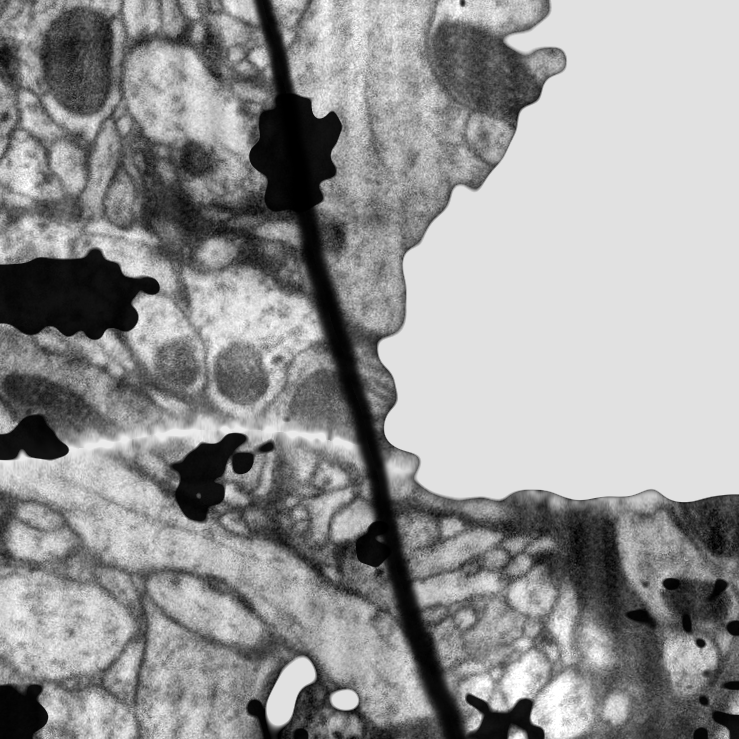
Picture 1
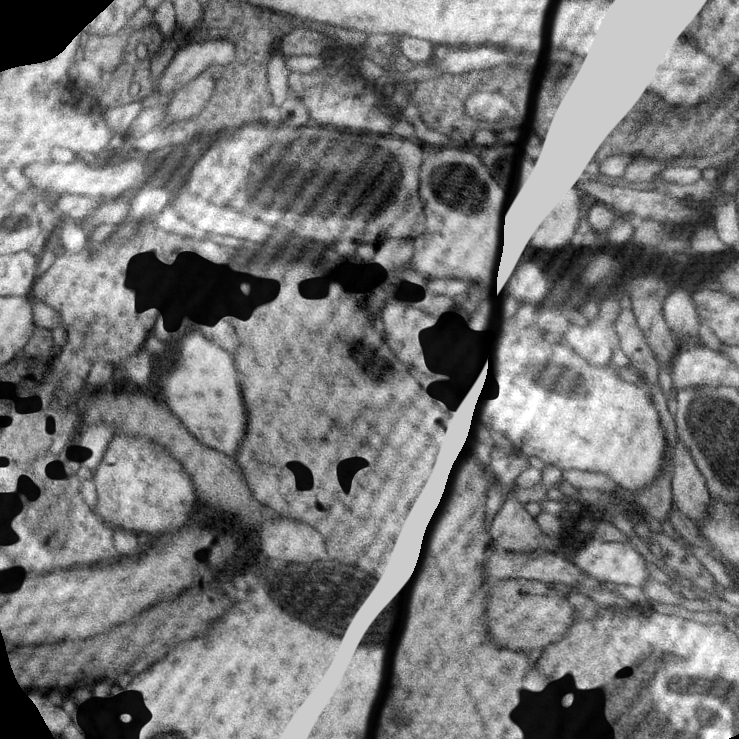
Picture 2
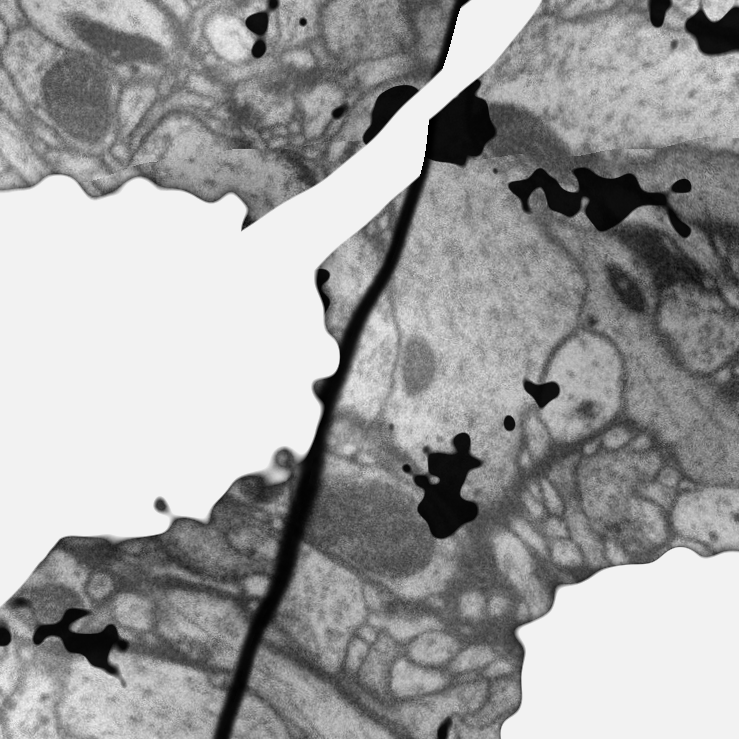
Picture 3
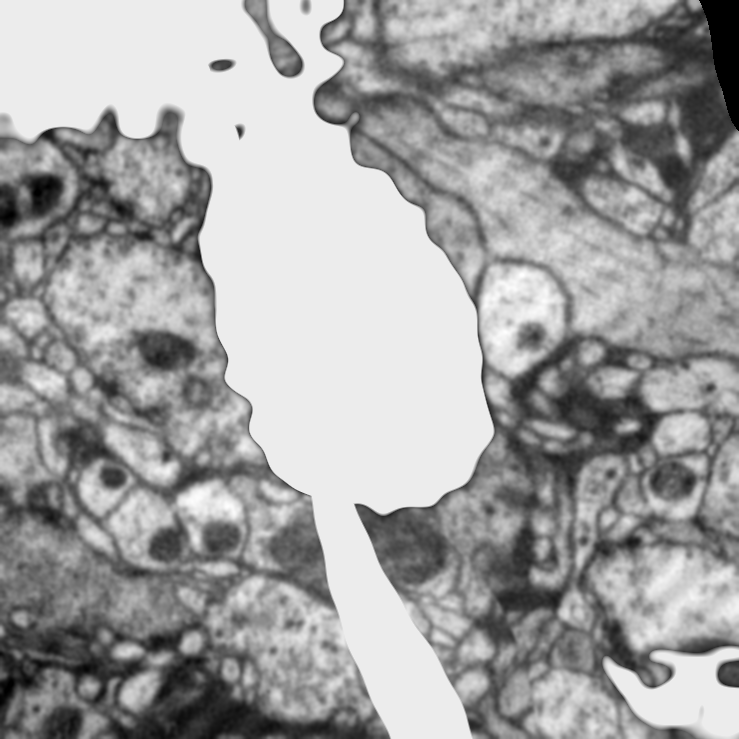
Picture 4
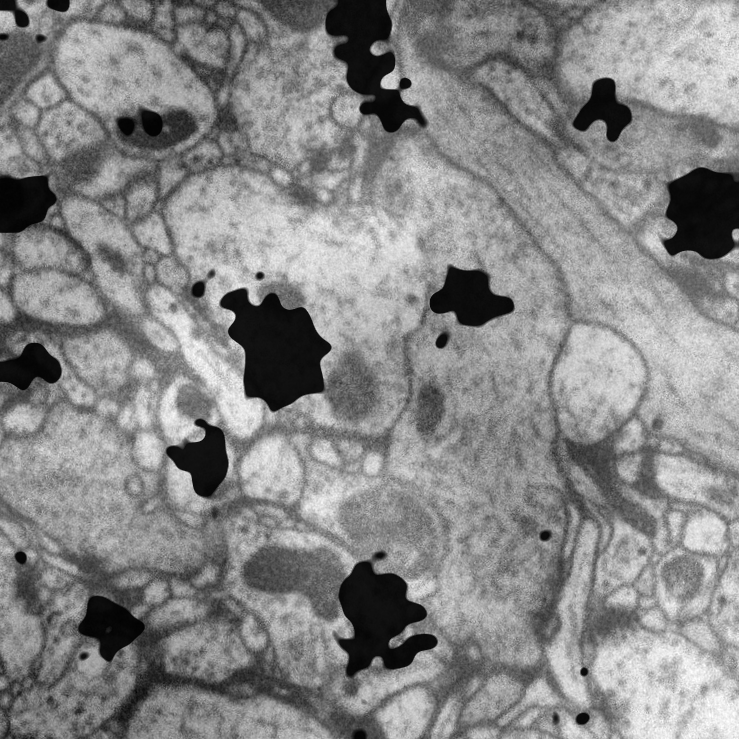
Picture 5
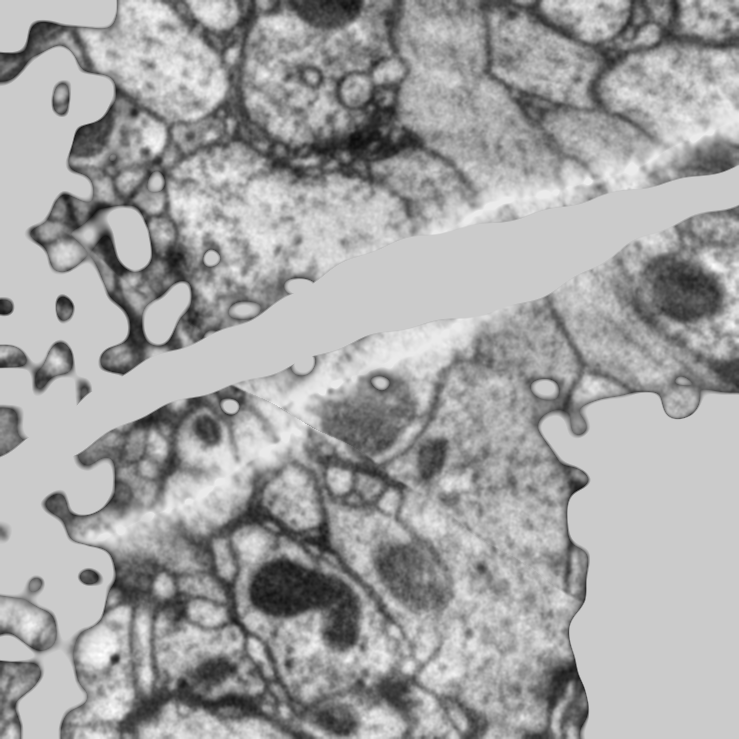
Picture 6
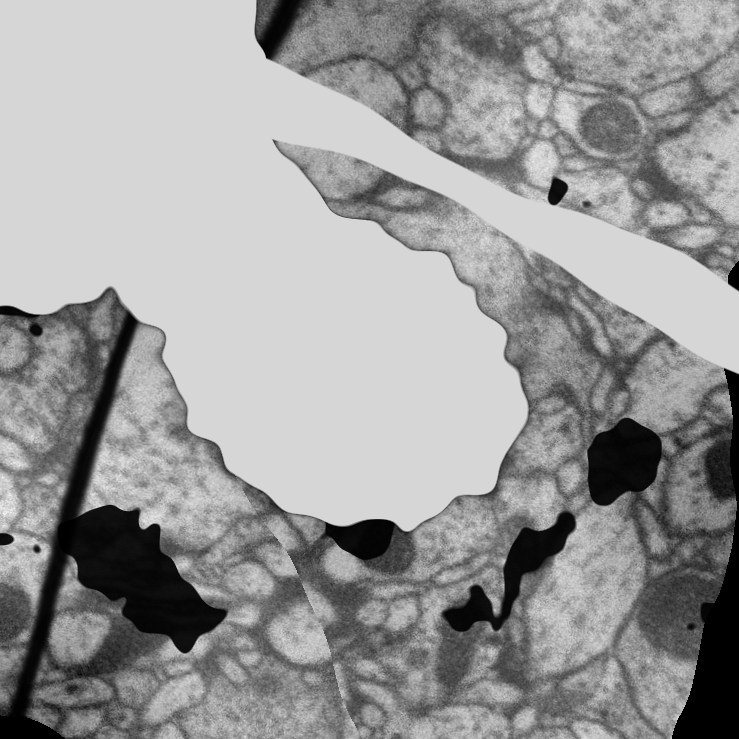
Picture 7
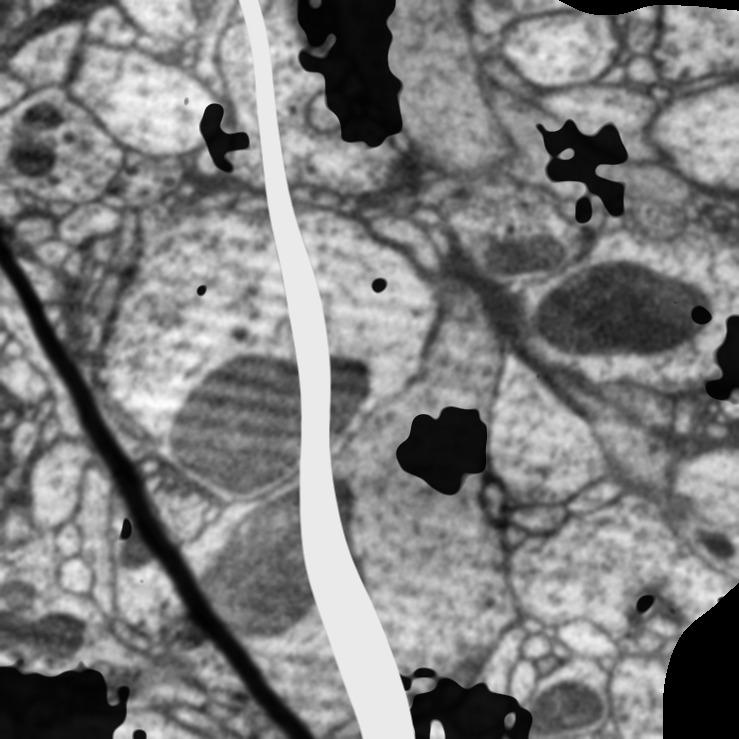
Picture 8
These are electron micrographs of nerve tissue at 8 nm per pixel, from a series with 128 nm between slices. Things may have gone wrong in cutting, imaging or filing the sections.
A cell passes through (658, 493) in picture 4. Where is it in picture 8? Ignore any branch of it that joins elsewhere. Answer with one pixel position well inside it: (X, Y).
(571, 701)

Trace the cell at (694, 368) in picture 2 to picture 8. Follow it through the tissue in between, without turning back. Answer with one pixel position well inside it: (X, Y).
(95, 221)

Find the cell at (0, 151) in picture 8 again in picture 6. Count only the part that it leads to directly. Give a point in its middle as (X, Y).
(100, 129)

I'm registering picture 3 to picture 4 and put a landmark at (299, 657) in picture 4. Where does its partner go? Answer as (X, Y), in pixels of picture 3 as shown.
(305, 616)

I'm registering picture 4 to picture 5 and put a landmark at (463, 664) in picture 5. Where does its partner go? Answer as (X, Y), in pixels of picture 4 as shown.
(490, 653)

